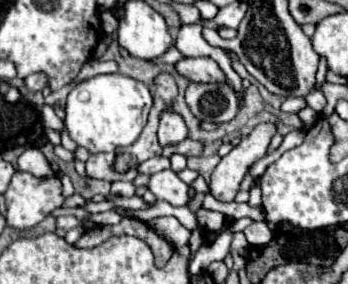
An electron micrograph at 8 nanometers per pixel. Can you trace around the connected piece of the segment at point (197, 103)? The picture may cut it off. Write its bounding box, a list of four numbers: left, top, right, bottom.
[185,83,239,123]

